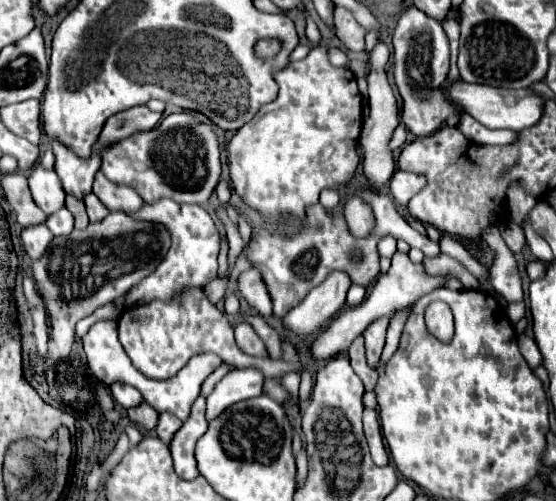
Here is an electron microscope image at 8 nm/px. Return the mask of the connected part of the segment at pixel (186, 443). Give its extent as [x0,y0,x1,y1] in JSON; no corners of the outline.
[170,395,208,479]

